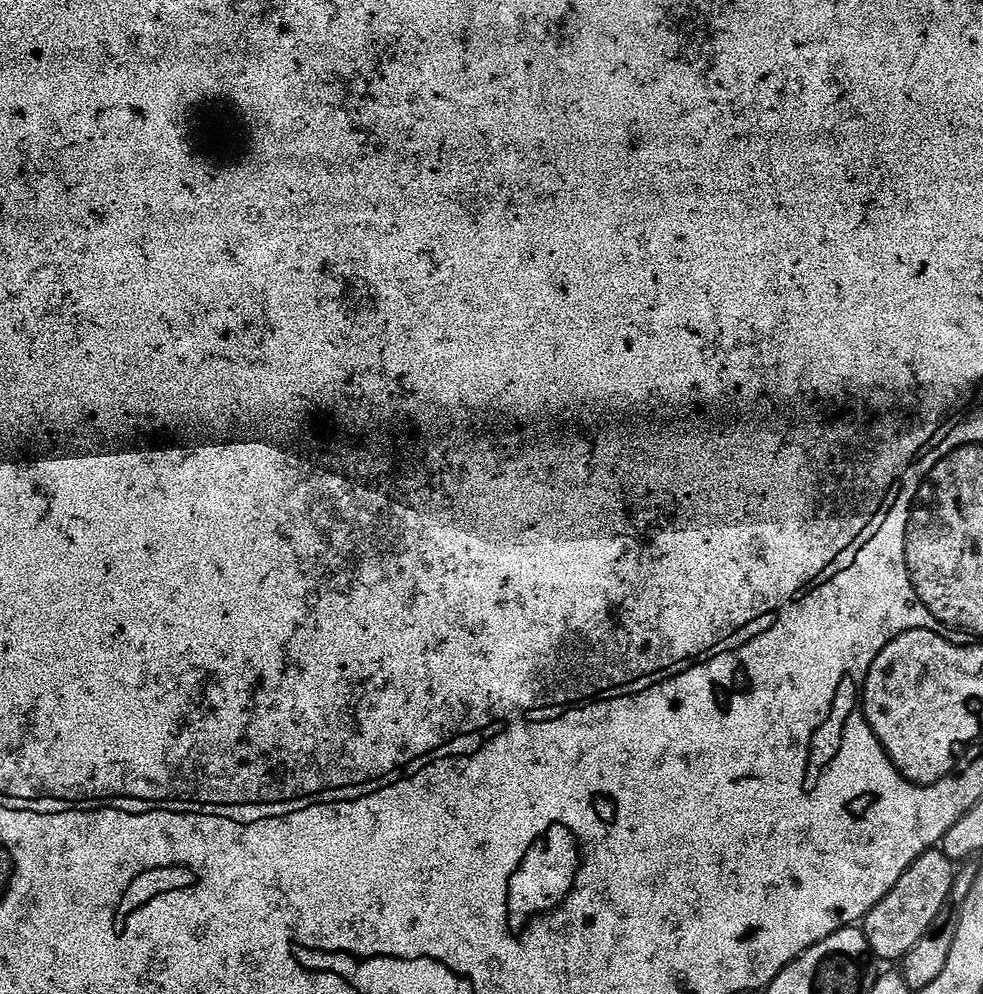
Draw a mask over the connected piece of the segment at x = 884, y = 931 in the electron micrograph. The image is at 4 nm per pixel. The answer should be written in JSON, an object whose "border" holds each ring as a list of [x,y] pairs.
{"border":[[[933,850],[922,854],[902,878],[898,878],[898,886],[874,906],[862,921],[864,936],[868,940],[869,949],[877,961],[903,961],[904,955],[926,936],[934,918],[938,918],[938,910],[950,898],[950,890],[956,881],[957,865],[946,858],[943,850]]]}

